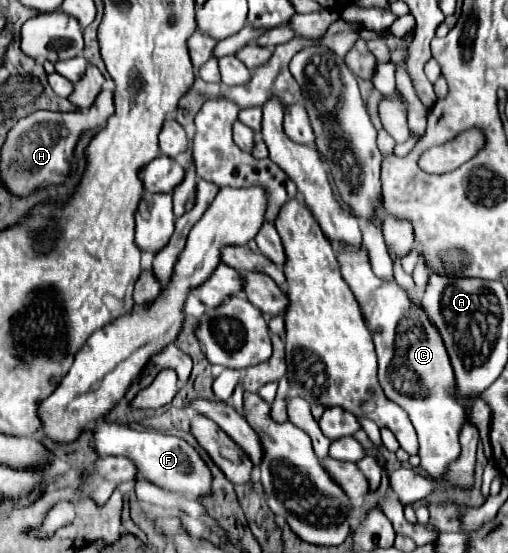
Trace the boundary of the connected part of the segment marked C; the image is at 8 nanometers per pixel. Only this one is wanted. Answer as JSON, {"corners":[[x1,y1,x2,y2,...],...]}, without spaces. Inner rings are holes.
{"corners":[[339,245,337,259,343,279,355,293,355,299,365,317,365,325,371,331,379,361,377,377,385,391,385,397,407,411,419,435,421,469,431,479,441,479,447,463,459,457,459,433,461,423,465,423,463,407,449,393,449,387,455,385,455,377,445,345,423,309,415,307,409,301,407,293,395,281,387,283,373,275,365,247,355,249]]}

